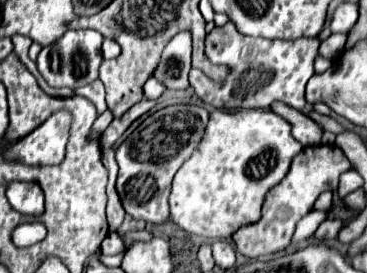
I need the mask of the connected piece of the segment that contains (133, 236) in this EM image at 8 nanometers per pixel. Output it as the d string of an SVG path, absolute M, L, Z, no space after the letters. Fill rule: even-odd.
M129 231L129 233L125 233L121 239L123 239L123 243L125 243L125 251L133 245L133 243L137 243L137 241L149 241L153 235L149 233L149 231Z

